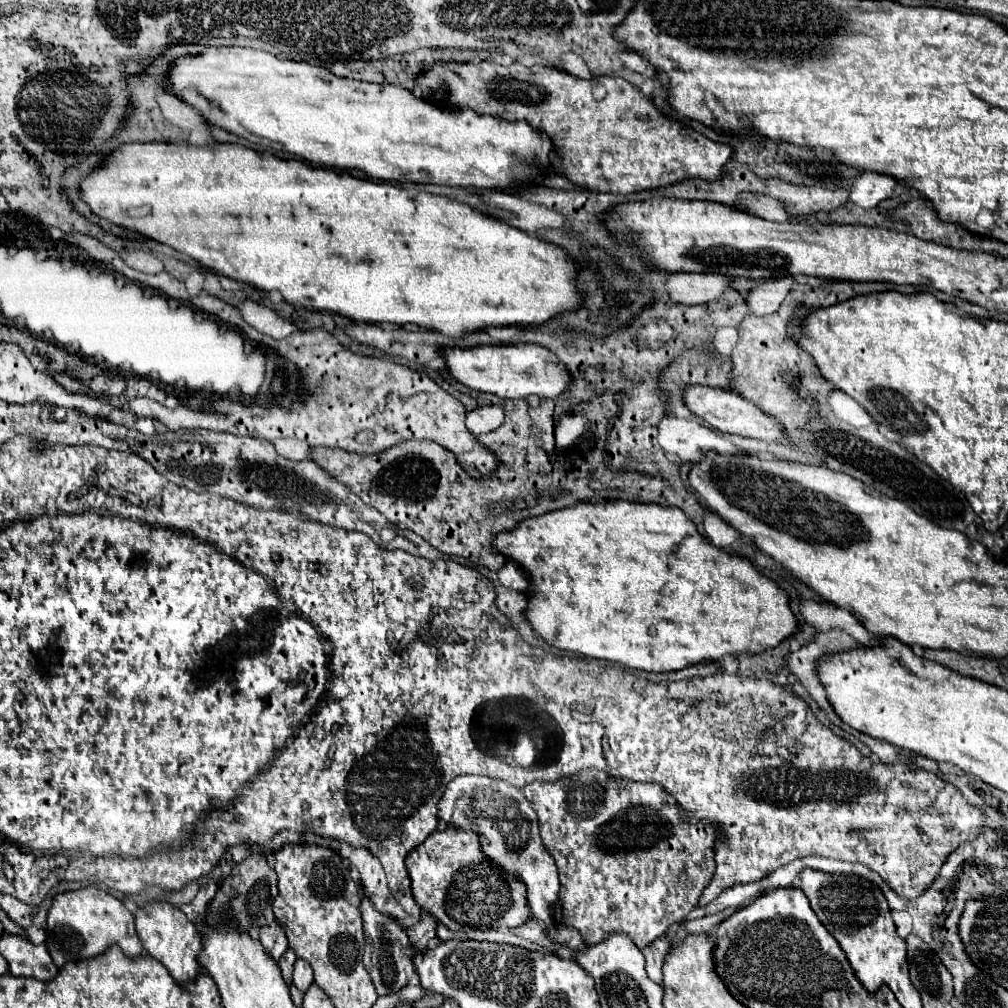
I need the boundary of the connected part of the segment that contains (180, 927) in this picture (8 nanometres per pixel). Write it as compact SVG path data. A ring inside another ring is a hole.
M150 903L142 909L138 909L136 933L144 945L144 951L148 955L152 955L156 961L160 961L170 971L174 981L178 981L182 985L192 983L198 977L198 973L202 971L202 967L198 963L198 953L202 951L202 937L200 937L196 925L190 923L180 909L176 909L168 903Z

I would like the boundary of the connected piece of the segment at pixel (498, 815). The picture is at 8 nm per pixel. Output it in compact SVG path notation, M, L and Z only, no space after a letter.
M482 775L454 777L438 801L438 819L442 819L448 827L478 833L482 853L508 875L514 875L526 885L526 901L532 917L546 927L554 923L554 907L558 903L560 889L558 869L540 841L536 813L518 787Z

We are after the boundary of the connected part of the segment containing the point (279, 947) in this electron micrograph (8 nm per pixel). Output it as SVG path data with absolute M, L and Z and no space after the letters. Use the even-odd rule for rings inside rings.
M272 923L272 925L266 927L266 929L260 929L260 943L264 945L266 953L270 953L270 957L272 957L274 961L278 961L280 955L288 949L288 945L286 945L286 935L282 933L282 929L280 929L278 923Z

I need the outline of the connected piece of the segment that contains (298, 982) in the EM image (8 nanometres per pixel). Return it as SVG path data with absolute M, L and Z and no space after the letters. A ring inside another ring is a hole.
M298 959L296 965L294 965L294 985L296 985L296 989L304 993L312 983L314 983L312 967L310 967L306 961Z

